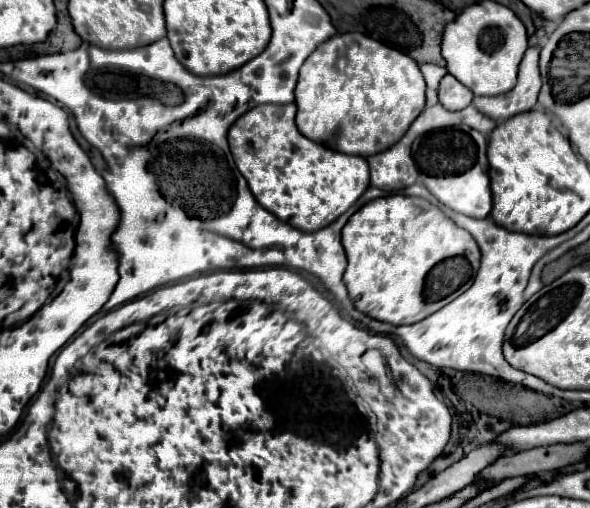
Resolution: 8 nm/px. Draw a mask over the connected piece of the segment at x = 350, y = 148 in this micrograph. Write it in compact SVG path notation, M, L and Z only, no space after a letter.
M341 33L323 41L301 65L295 87L297 127L311 141L323 143L343 153L369 157L389 149L405 135L409 125L425 107L425 81L419 65L405 53L391 49L361 33Z

